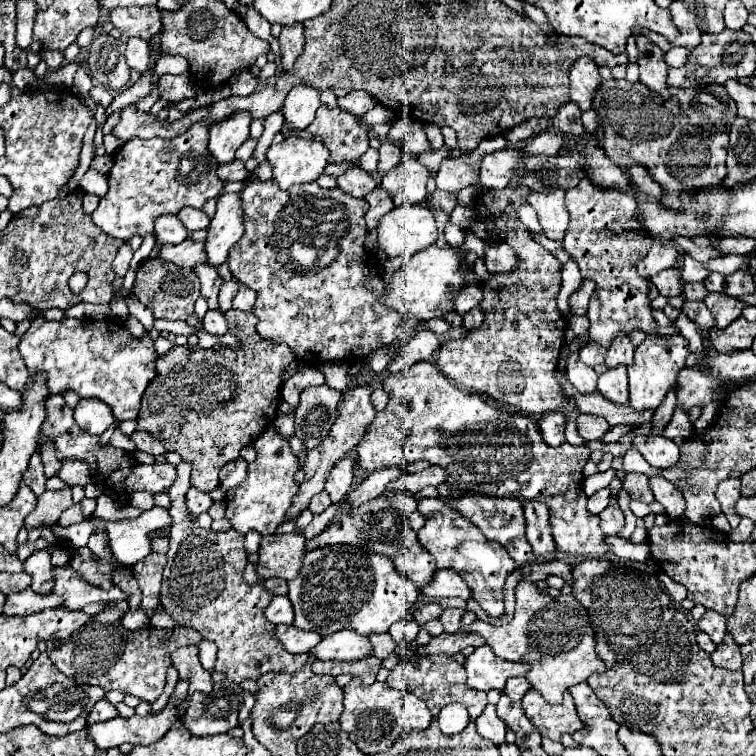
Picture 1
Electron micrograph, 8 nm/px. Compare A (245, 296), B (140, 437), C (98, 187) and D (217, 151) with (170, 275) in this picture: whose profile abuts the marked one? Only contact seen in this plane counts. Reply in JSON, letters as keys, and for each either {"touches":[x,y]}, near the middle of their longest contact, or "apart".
{"A":"apart","B":"apart","C":"apart","D":"apart"}

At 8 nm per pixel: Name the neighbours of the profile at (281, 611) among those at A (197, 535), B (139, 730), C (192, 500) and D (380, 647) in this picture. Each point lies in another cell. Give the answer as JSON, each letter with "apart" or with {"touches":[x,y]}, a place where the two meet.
{"A":{"touches":[265,615]},"B":"apart","C":"apart","D":"apart"}

